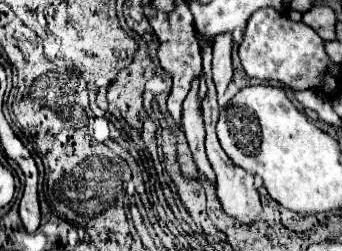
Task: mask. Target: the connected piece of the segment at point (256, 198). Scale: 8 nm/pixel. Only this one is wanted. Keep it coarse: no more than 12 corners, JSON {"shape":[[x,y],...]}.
{"shape":[[202,47],[208,93],[202,103],[206,155],[222,209],[242,225],[262,215],[254,179],[222,151],[210,77],[212,47]]}

